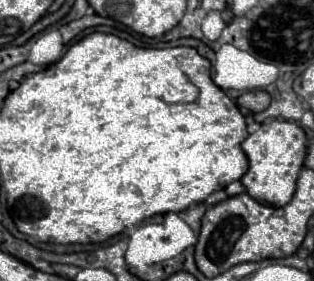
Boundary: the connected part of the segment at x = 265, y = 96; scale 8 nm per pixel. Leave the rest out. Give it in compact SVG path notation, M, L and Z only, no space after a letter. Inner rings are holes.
M265 90L245 92L245 94L241 94L241 96L237 98L237 104L243 106L243 108L247 108L247 110L251 110L251 112L261 112L261 110L265 110L265 108L269 106L269 102L271 102L271 96L269 96L269 92L265 92Z

